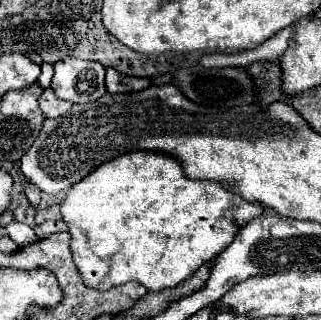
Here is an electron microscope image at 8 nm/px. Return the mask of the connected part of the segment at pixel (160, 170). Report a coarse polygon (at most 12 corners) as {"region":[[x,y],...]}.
{"region":[[131,151],[61,203],[85,285],[175,287],[263,213]]}

